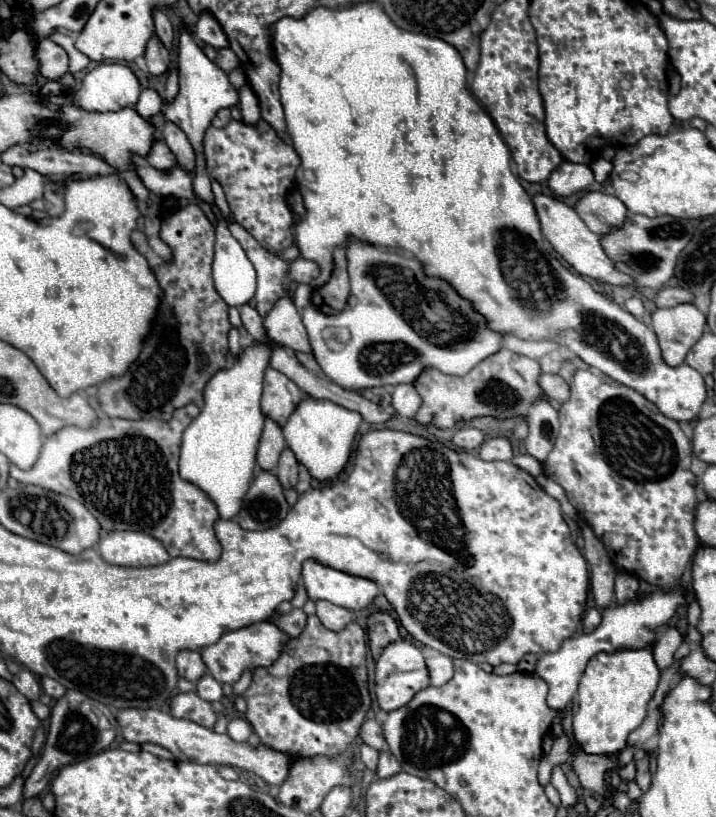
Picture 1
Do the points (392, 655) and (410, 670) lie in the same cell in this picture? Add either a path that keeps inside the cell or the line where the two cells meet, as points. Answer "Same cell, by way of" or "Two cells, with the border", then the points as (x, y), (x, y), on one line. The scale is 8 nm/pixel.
Same cell, by way of (402, 664)

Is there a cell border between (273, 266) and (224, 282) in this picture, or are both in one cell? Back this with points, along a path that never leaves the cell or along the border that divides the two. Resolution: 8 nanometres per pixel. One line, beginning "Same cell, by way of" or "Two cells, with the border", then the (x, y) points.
Two cells, with the border (224, 218), (224, 222), (226, 222), (231, 235), (241, 244), (243, 251), (245, 251), (249, 261), (251, 261), (255, 268), (256, 291), (253, 303)

